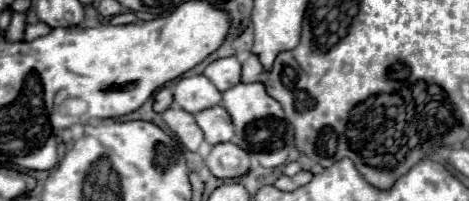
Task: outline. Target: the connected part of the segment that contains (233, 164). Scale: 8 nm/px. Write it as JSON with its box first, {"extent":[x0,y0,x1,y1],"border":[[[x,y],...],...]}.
{"extent":[205,142,249,178],"border":[[[223,142],[213,146],[205,164],[217,178],[239,178],[249,170],[249,154],[233,142]]]}

